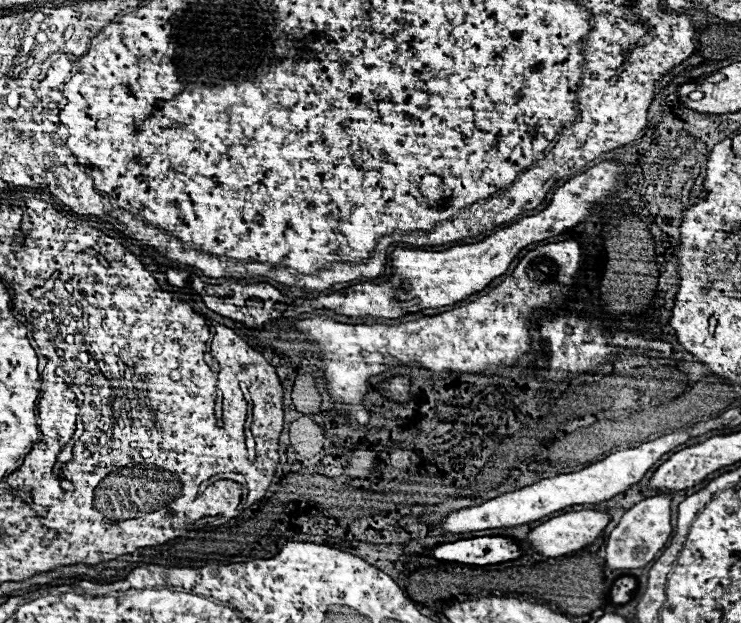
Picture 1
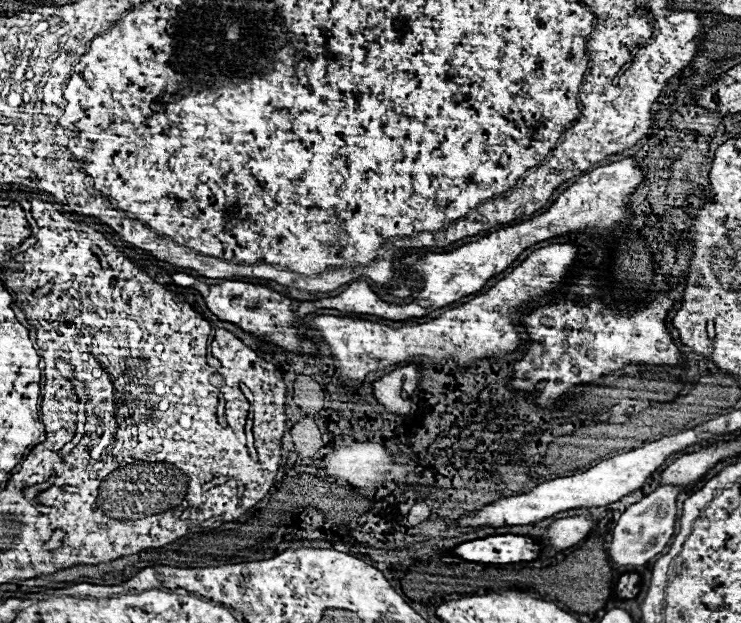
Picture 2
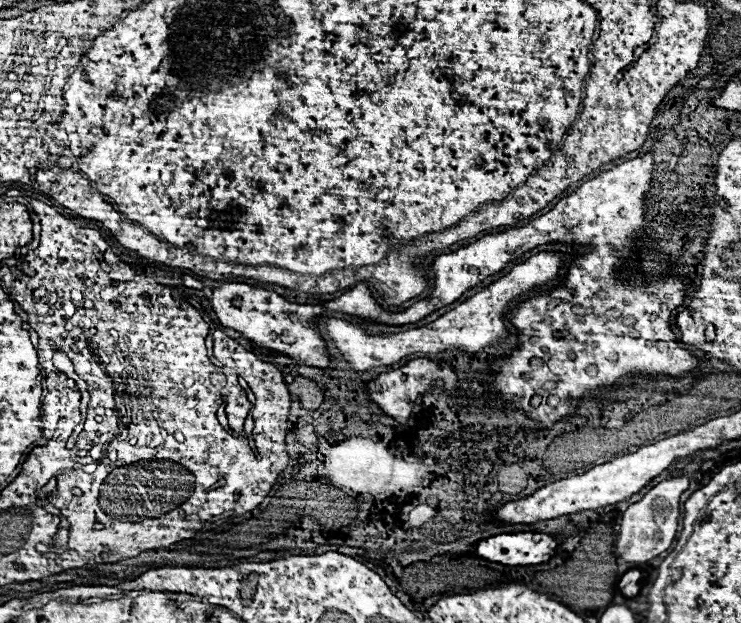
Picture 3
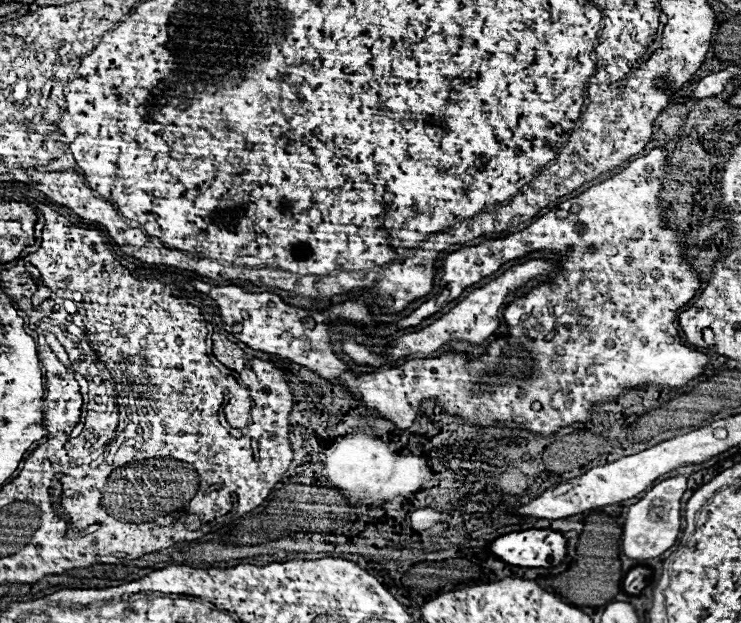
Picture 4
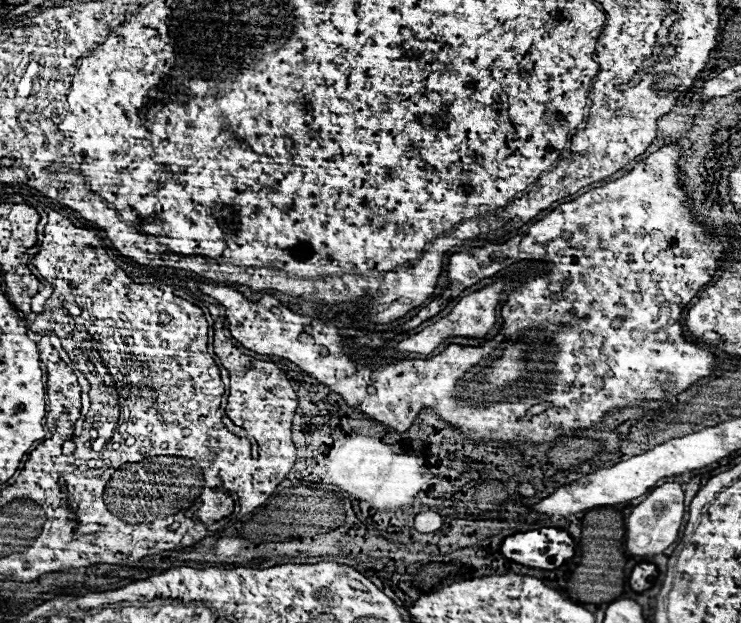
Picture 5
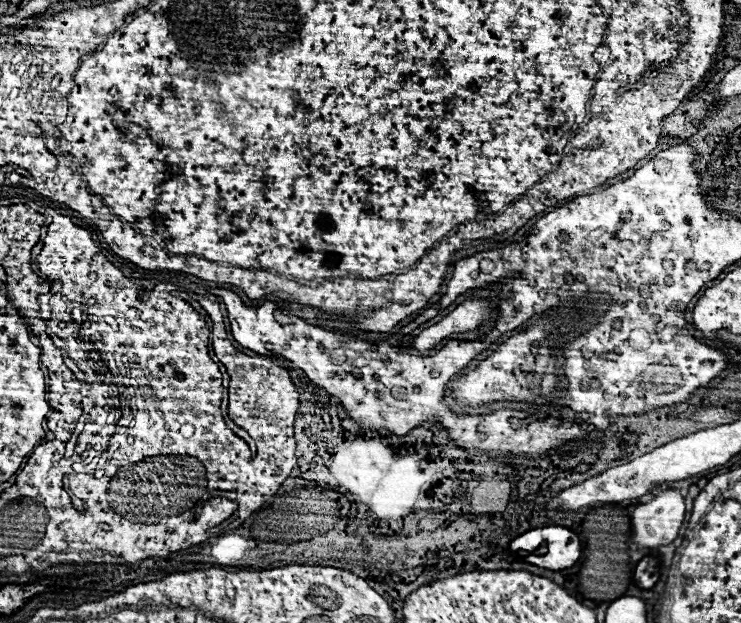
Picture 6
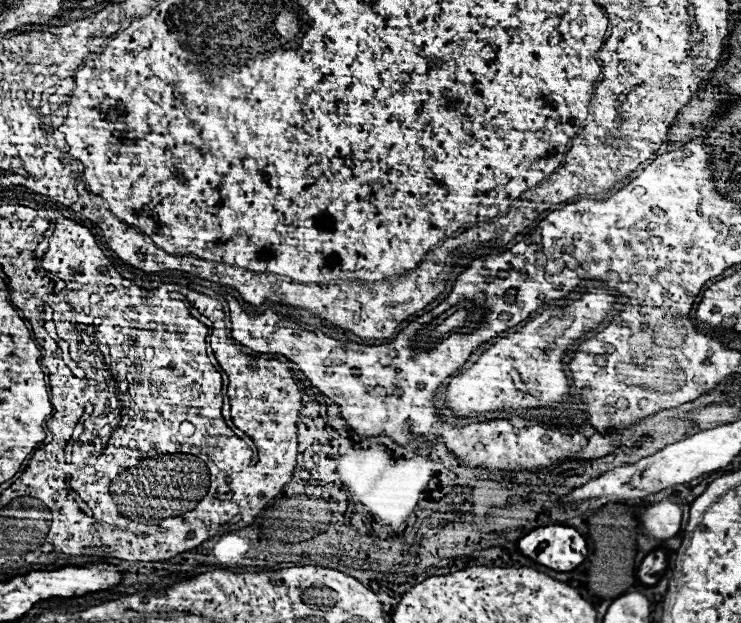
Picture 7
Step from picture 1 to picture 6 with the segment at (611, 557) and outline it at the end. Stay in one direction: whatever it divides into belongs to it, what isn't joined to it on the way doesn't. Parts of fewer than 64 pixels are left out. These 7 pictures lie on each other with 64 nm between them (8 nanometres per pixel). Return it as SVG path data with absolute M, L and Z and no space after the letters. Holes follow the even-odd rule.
M668 488L632 512L632 542L646 550L660 550L678 536L684 522L684 496Z

